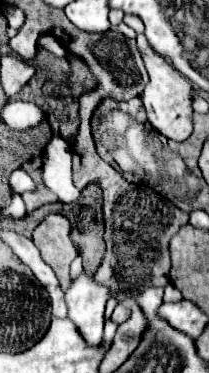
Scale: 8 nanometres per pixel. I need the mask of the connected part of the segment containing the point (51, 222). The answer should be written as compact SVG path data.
M57 213L47 215L43 223L33 231L33 241L37 243L43 261L53 267L61 289L67 289L71 285L69 265L79 255L71 241L71 223L67 217Z

